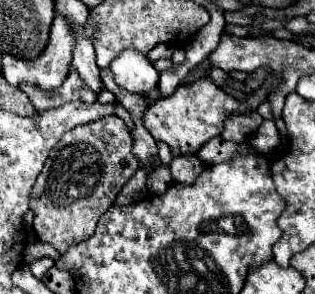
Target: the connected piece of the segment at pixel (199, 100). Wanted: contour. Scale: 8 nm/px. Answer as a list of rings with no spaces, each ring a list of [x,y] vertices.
[[[202,77],[194,83],[180,85],[170,97],[158,99],[144,113],[144,125],[156,141],[166,141],[172,147],[174,155],[184,155],[198,151],[212,137],[218,137],[224,131],[224,121],[238,113],[240,101],[220,89],[210,77]]]

